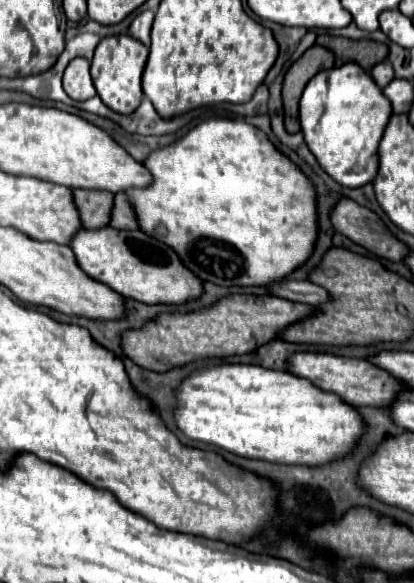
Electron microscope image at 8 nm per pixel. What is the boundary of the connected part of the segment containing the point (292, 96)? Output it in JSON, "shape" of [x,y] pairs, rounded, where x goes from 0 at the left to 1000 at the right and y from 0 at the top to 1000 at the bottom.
{"shape":[[[754,77],[691,125],[686,149],[681,149],[681,170],[686,170],[686,190],[691,190],[691,225],[720,228],[725,208],[720,208],[720,177],[729,166],[729,156],[739,142],[778,118],[807,115],[807,91],[787,81]]]}

